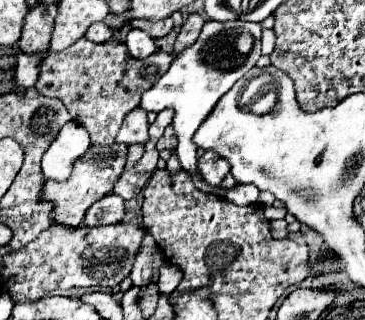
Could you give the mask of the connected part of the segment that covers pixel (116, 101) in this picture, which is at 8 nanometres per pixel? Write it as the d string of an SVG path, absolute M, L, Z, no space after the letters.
M79 39L69 49L61 53L47 51L41 63L41 77L37 81L37 91L45 97L57 97L63 101L71 117L81 123L95 145L113 145L117 131L129 111L139 107L141 95L151 89L157 79L171 67L173 55L153 53L147 59L133 59L127 47L119 41L93 43L89 39Z

